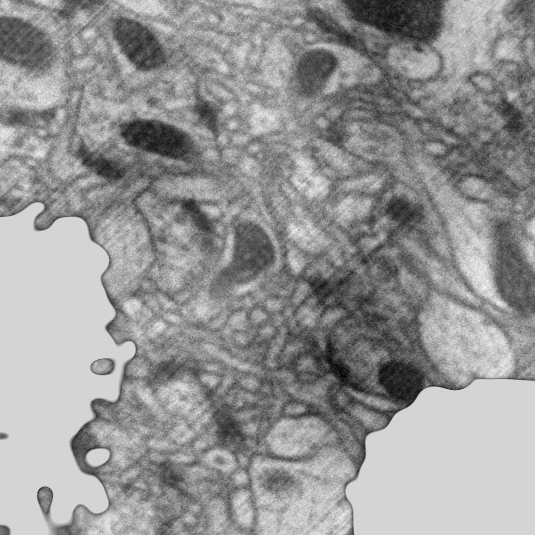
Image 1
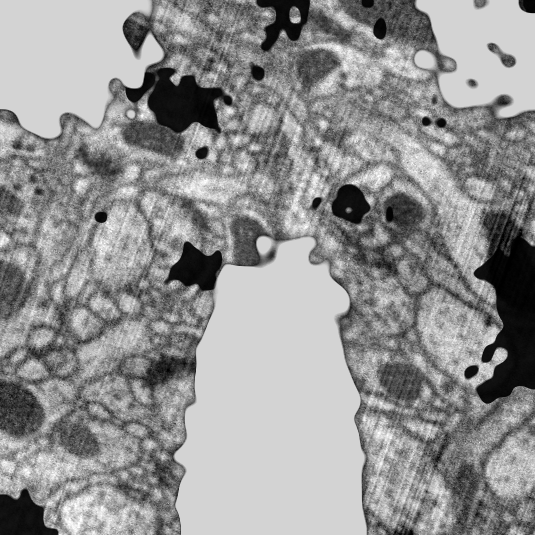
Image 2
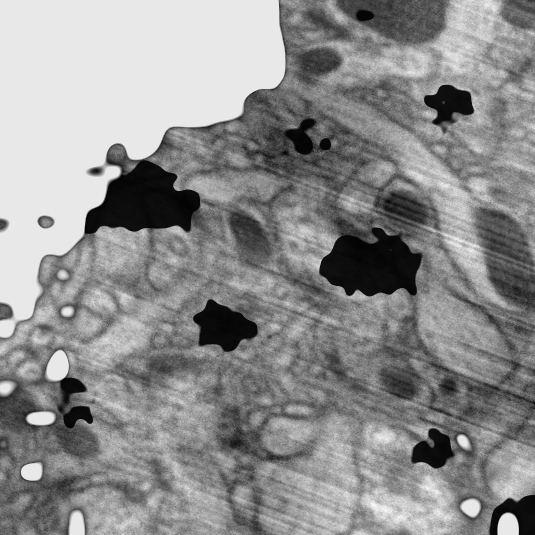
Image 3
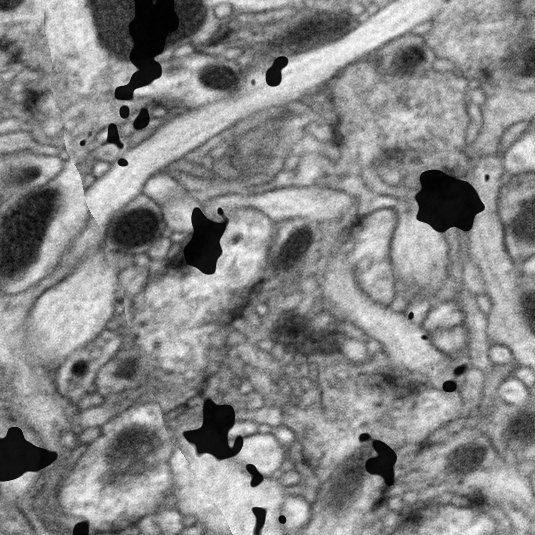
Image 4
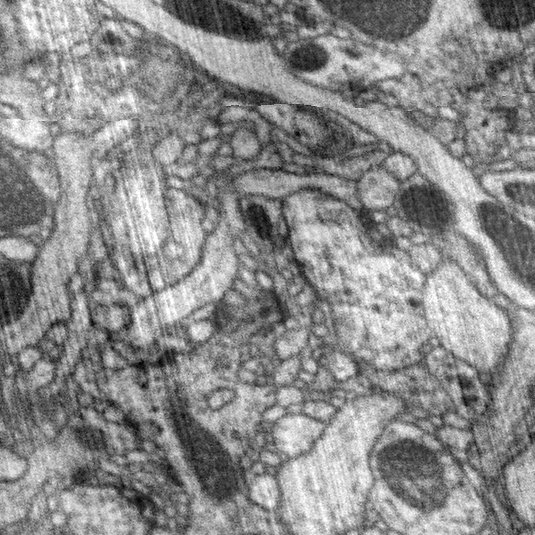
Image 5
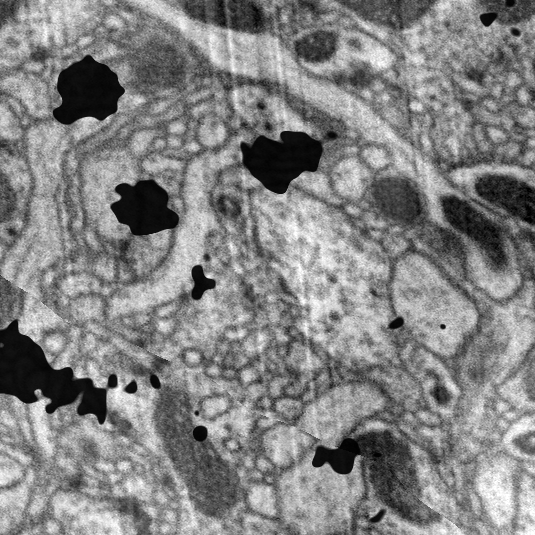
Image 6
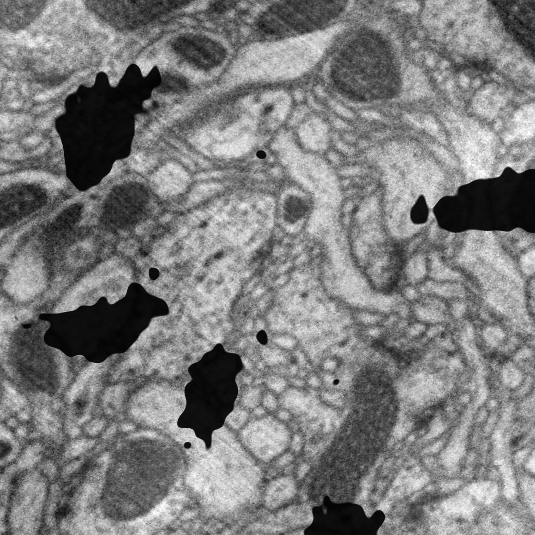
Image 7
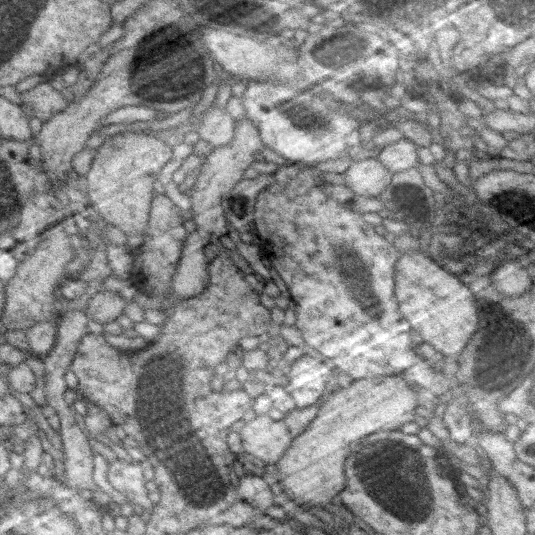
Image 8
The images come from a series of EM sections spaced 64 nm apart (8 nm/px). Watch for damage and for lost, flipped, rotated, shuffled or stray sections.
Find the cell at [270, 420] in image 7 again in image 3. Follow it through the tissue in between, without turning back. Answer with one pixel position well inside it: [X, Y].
[282, 437]

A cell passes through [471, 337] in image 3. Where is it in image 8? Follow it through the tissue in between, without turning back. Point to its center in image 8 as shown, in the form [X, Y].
[433, 302]

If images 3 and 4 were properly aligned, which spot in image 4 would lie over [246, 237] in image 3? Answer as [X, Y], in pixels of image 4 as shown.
[295, 255]

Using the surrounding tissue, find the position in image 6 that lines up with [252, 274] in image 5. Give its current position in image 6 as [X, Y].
[223, 268]

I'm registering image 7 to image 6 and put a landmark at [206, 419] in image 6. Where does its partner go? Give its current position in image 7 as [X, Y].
[340, 412]

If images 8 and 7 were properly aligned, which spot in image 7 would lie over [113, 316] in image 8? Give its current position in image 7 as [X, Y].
[421, 316]

